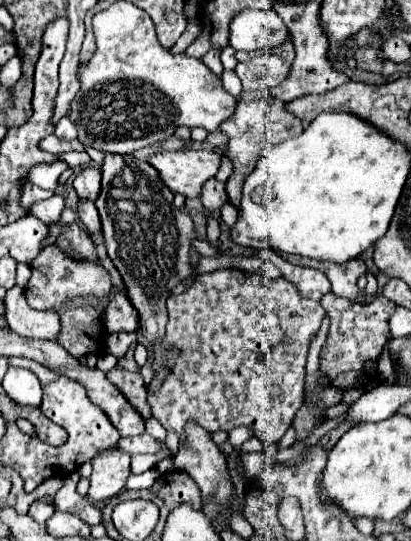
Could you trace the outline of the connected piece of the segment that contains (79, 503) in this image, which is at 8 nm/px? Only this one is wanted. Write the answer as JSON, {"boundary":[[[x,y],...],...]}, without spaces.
{"boundary":[[[77,471],[73,475],[65,477],[65,485],[55,495],[55,507],[59,511],[69,511],[73,515],[79,515],[89,525],[103,523],[103,517],[101,517],[99,509],[93,507],[89,501],[85,501],[85,497],[81,497],[79,493],[75,493],[77,481],[79,481],[79,473]]]}

